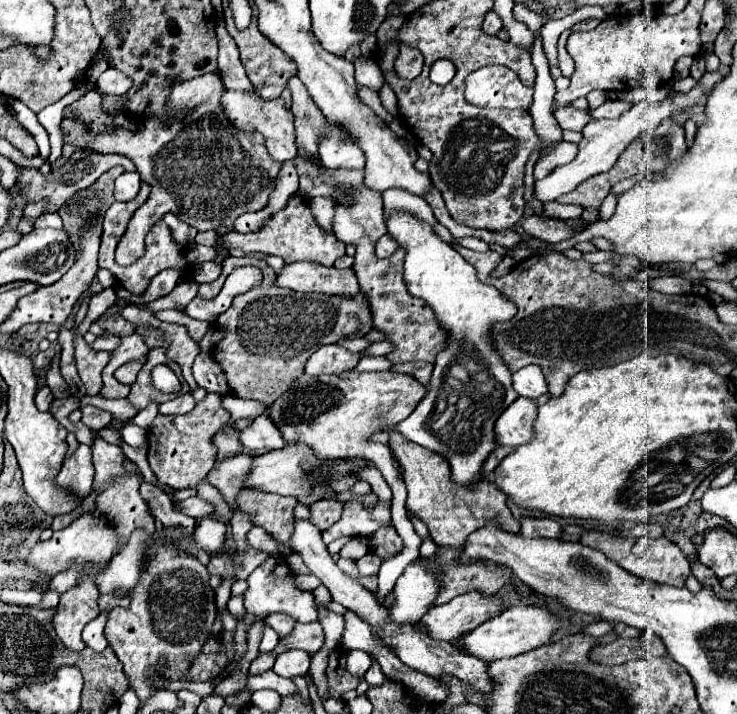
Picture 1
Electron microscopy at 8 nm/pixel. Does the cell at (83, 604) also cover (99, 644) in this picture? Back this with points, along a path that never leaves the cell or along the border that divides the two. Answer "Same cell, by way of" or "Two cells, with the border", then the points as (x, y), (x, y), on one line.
Two cells, with the border (87, 647), (82, 638), (82, 632), (101, 613)

